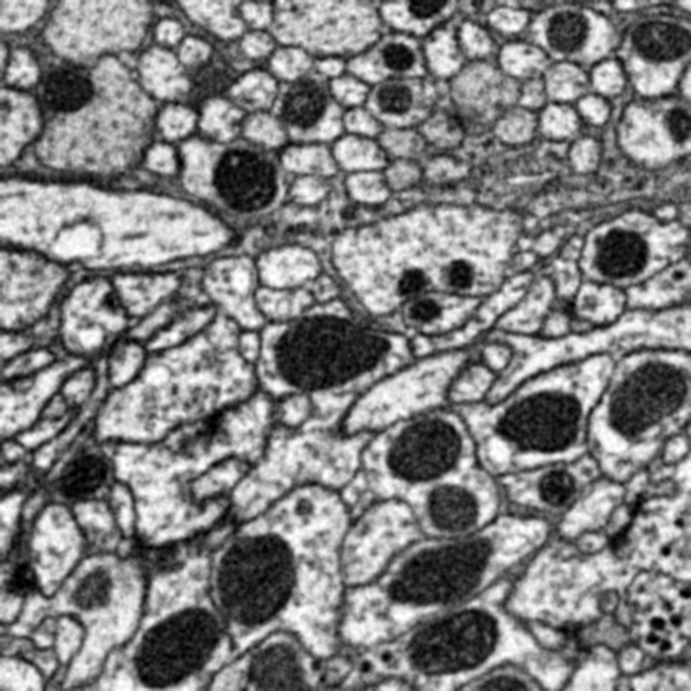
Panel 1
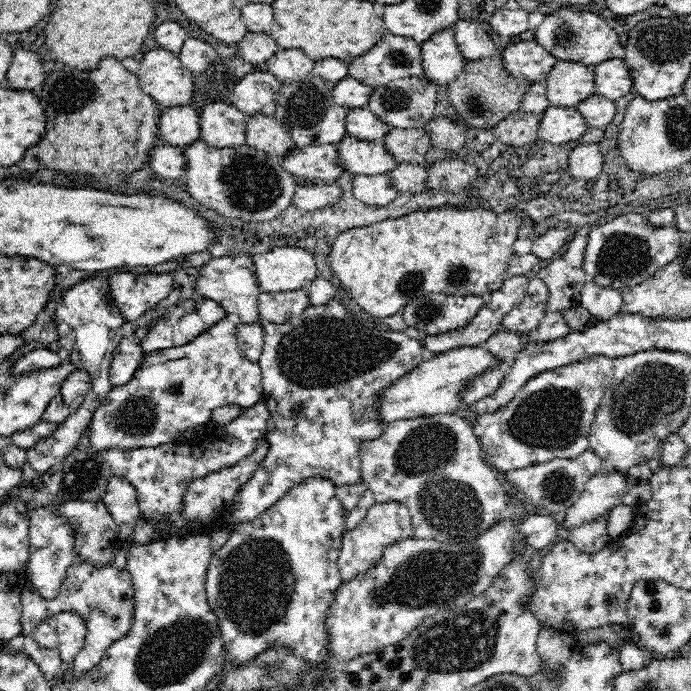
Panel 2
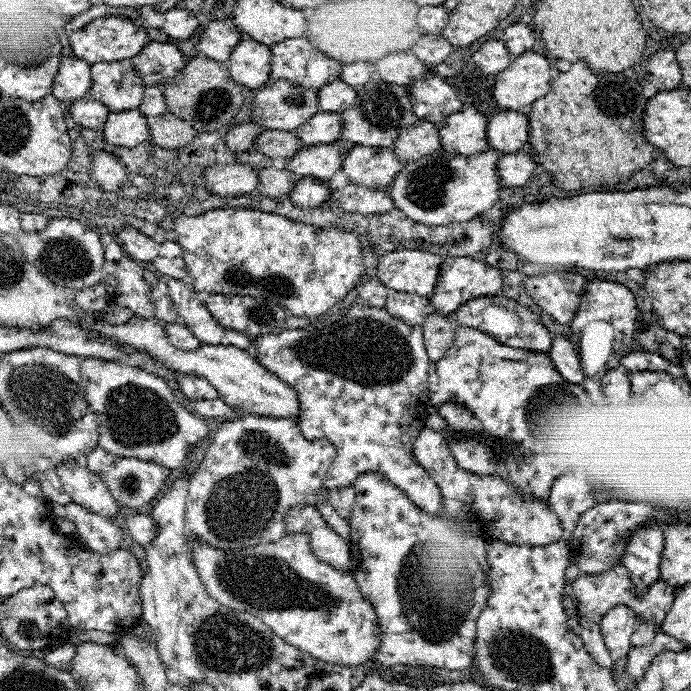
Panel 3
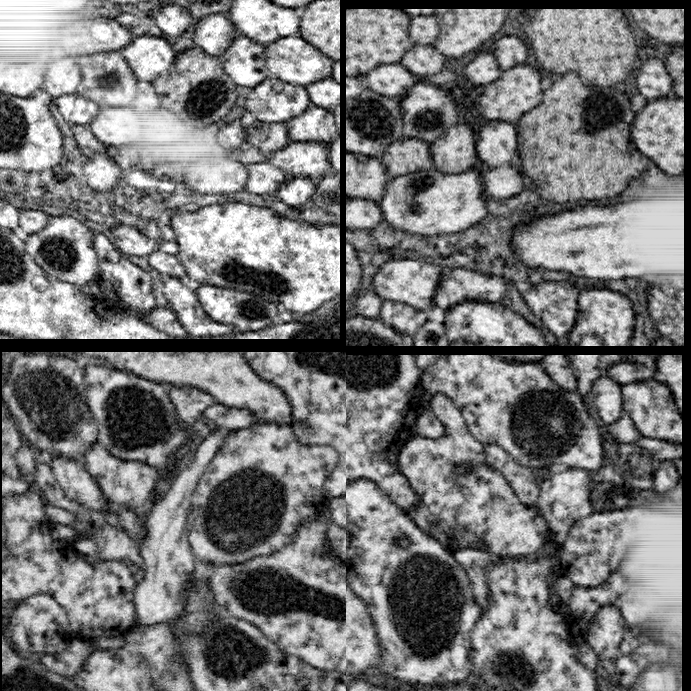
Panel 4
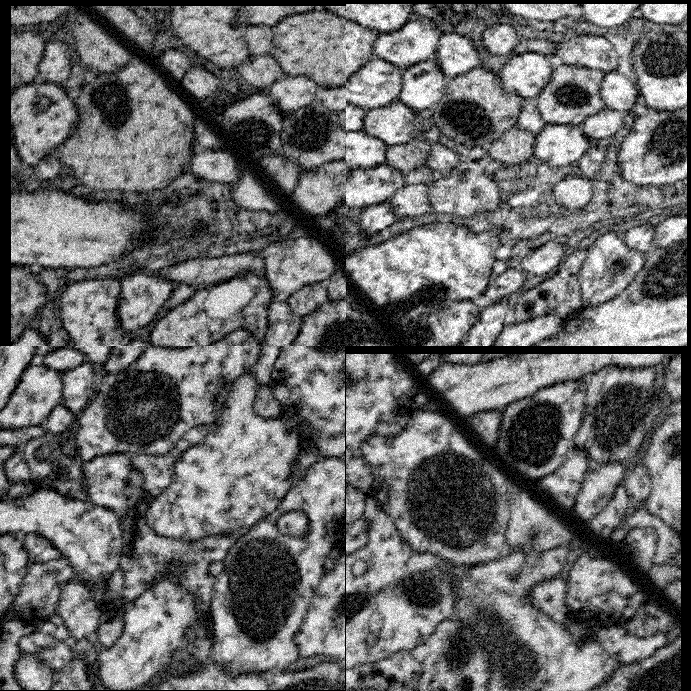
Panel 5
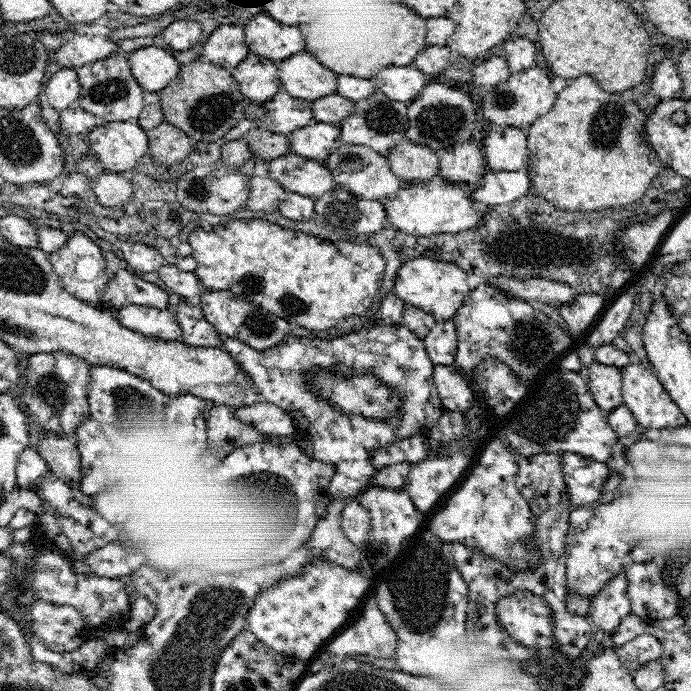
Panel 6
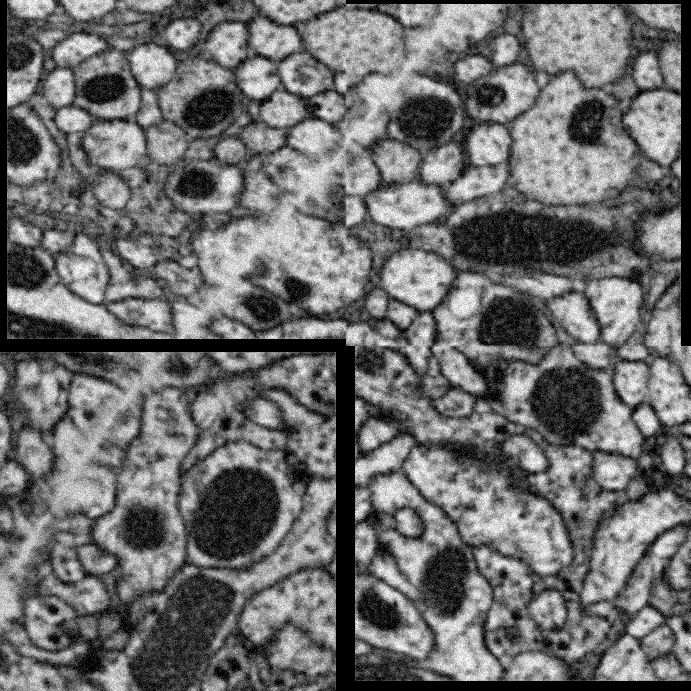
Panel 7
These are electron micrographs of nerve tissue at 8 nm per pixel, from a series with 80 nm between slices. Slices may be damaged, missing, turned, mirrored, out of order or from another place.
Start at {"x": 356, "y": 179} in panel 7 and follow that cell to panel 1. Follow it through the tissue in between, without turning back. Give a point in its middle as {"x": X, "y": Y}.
{"x": 316, "y": 160}

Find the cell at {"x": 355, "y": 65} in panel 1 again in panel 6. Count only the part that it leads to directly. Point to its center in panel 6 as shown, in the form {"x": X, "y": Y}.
{"x": 303, "y": 77}

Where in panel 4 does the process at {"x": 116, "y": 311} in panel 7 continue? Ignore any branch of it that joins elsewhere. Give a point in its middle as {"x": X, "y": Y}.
{"x": 163, "y": 319}

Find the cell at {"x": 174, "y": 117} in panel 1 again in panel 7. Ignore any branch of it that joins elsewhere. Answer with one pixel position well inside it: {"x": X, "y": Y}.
{"x": 488, "y": 144}

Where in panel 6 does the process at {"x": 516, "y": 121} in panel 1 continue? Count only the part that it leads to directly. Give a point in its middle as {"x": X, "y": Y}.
{"x": 166, "y": 143}

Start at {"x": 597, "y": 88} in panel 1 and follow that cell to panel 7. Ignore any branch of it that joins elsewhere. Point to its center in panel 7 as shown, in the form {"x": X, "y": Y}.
{"x": 59, "y": 89}

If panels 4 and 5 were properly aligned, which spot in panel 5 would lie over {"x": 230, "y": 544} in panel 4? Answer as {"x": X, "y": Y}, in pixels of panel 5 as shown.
{"x": 463, "y": 534}

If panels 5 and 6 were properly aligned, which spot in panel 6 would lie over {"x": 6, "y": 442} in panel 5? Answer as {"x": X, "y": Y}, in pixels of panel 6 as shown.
{"x": 677, "y": 440}

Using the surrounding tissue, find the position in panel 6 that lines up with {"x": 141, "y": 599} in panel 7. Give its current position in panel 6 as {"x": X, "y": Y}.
{"x": 154, "y": 603}

